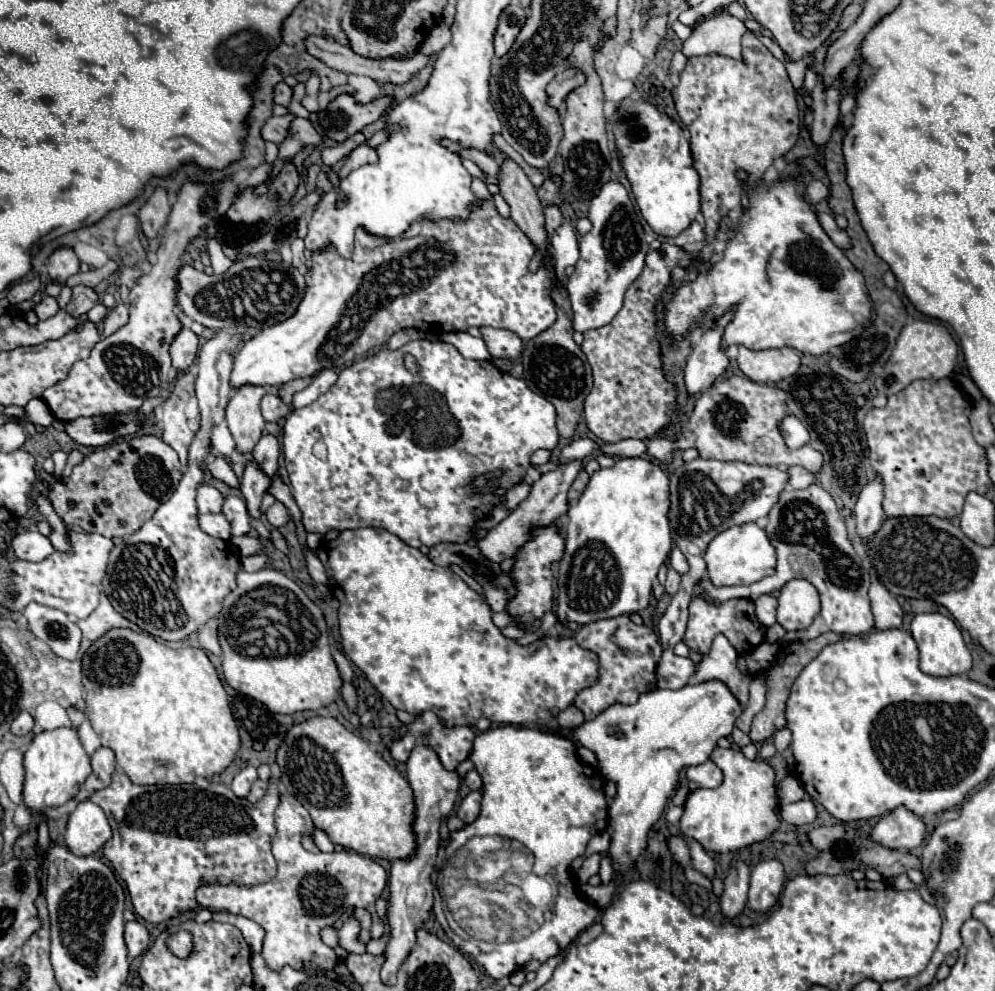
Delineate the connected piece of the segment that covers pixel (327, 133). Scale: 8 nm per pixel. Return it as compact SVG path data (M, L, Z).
M340 94L336 96L326 110L318 112L316 130L332 142L344 142L352 134L360 132L364 126L380 120L384 112L394 104L394 96L378 96L376 100L362 104L356 100L354 94Z

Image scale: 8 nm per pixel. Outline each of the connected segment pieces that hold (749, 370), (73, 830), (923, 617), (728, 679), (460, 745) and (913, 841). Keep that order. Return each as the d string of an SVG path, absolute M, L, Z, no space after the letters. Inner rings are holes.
M740 346L736 358L740 370L758 384L778 382L798 372L800 356L794 348L778 348L778 350L750 350Z
M86 800L86 802L80 802L76 810L70 814L64 840L74 856L90 856L110 836L112 836L112 830L108 826L108 820L102 808Z
M916 614L912 620L912 636L920 650L920 670L922 672L936 676L936 678L960 676L960 674L970 672L972 656L962 640L962 632L958 630L952 618L944 614Z
M718 634L712 642L710 652L704 654L700 664L696 666L694 676L698 678L698 682L706 682L706 680L724 682L732 690L732 694L740 700L740 704L746 706L750 680L738 670L736 658L738 658L736 648L732 648L730 640L724 634Z
M424 712L416 722L408 726L408 734L396 740L390 748L392 758L398 762L408 760L410 750L420 744L432 746L444 768L456 770L456 766L468 758L474 742L474 732L468 726L448 728L444 726L434 712Z
M896 808L872 826L870 836L876 840L876 844L884 844L884 848L912 850L924 842L926 826L910 810Z

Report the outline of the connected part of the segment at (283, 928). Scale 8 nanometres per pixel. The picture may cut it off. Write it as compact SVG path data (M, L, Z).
M284 794L280 798L280 806L276 808L276 830L278 830L278 834L272 840L272 854L278 862L278 872L270 882L260 884L260 886L252 886L252 888L220 886L220 884L200 886L196 892L196 900L204 908L226 910L230 914L246 916L246 918L258 922L266 930L262 958L266 960L266 966L270 970L278 972L282 966L288 964L288 966L292 966L296 970L304 970L304 972L330 972L330 970L334 970L338 956L332 948L328 948L320 940L320 930L326 924L334 924L346 912L346 908L360 906L360 908L366 908L372 916L371 939L378 939L383 936L385 933L384 922L378 918L378 914L374 910L374 902L382 896L382 892L386 888L386 872L372 858L350 852L350 850L340 850L340 852L330 852L330 854L304 850L300 844L300 838L302 838L302 832L312 832L312 818L310 818L308 810L294 796Z

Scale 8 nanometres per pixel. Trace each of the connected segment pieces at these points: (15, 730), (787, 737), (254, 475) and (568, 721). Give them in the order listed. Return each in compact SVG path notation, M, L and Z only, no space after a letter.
M20 712L16 716L16 720L12 722L12 734L24 736L24 734L28 734L32 730L32 726L34 726L34 718L28 712Z
M784 726L784 728L780 728L776 734L774 734L774 744L776 744L776 750L778 752L782 752L782 750L786 750L788 746L790 746L790 740L792 740L792 732Z
M250 460L244 468L244 476L242 476L242 484L240 484L240 490L242 490L242 496L246 500L250 516L260 518L258 506L260 506L262 496L268 490L268 486L270 486L270 478L264 476L264 470L260 468L260 464Z
M568 706L566 710L562 710L558 714L558 724L564 726L564 728L576 728L582 722L584 722L584 716L582 716L582 712L576 706Z

